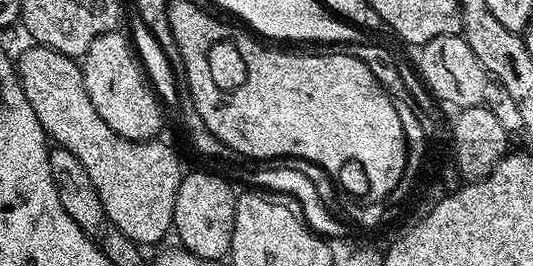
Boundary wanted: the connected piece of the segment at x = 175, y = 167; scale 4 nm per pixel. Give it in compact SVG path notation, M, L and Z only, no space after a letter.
M30 45L30 48L28 48L22 56L17 56L16 66L18 68L18 79L22 83L24 93L28 97L28 105L32 105L32 109L34 110L34 112L36 112L36 121L40 121L40 125L43 127L43 129L46 130L47 136L49 136L49 138L53 140L53 142L57 144L57 146L63 147L64 149L68 149L68 153L73 153L73 155L79 159L80 165L84 165L84 169L88 169L88 177L92 177L92 185L96 185L96 193L100 193L100 201L104 205L104 213L106 214L109 226L115 227L116 229L120 229L120 233L124 233L130 238L131 241L133 241L133 243L139 245L145 245L145 243L158 243L161 241L162 238L165 237L166 234L169 236L174 226L174 206L176 205L176 193L180 189L180 185L182 184L182 176L184 174L184 168L182 168L181 161L178 160L177 153L174 152L173 149L170 148L169 145L166 143L158 143L159 141L139 141L136 139L125 139L124 137L120 137L120 133L116 133L112 129L108 129L108 124L105 123L104 117L100 117L100 113L96 113L96 105L92 105L92 97L88 97L88 89L84 85L84 77L82 76L81 66L79 66L79 64L75 62L75 60L68 58L64 53L56 53L56 49L52 49L51 47L44 47L41 45Z

